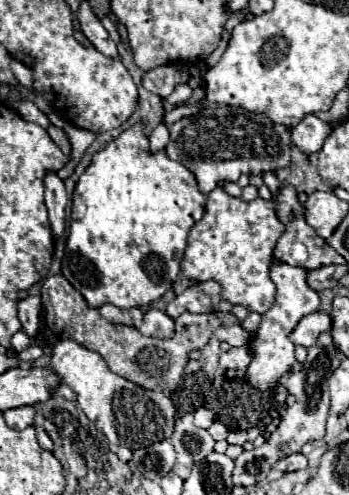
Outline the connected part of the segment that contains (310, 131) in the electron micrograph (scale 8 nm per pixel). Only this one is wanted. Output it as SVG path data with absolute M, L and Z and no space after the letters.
M315 114L305 116L295 128L291 128L291 142L305 154L319 152L323 148L325 138L329 136L331 126L319 120Z

